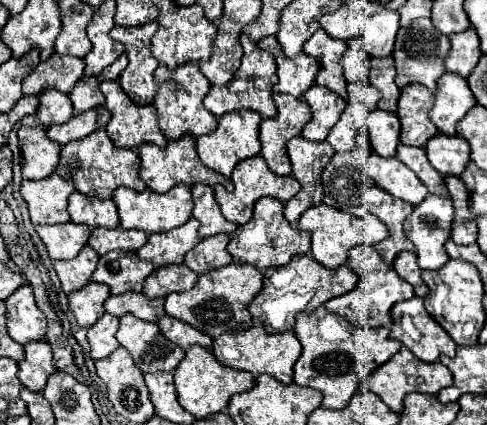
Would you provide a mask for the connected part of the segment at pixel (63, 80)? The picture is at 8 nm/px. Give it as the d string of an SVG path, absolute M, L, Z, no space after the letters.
M51 54L45 62L25 78L23 94L41 94L47 88L55 88L59 92L69 94L77 80L83 76L83 60L75 56L61 56Z

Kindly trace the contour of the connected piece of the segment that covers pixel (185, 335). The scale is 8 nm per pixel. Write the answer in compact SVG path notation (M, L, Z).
M163 316L159 320L159 328L163 332L163 336L167 340L171 340L173 344L177 344L179 348L187 350L191 346L203 346L203 348L211 348L213 344L213 338L211 336L205 336L203 332L195 330L193 326L177 320L177 318L171 318L171 316Z

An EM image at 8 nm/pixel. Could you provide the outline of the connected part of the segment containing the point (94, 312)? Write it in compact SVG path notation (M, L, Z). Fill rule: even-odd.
M89 282L85 288L69 294L69 310L73 312L79 326L89 328L97 318L105 314L105 300L111 296L109 288L99 282Z

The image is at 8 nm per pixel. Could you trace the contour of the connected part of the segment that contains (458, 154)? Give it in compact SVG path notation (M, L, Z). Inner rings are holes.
M435 134L425 146L427 158L441 174L459 176L469 162L469 144L461 136Z

